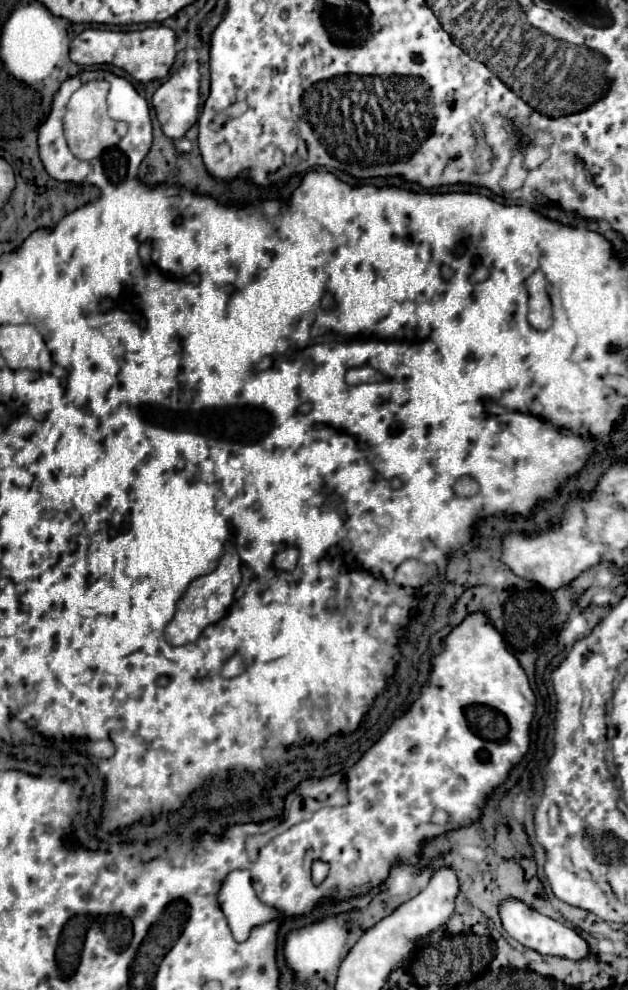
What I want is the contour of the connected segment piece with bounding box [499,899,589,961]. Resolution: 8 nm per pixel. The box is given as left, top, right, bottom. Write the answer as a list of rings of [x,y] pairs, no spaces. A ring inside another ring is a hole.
[[[519,899],[501,901],[499,915],[501,915],[505,931],[513,939],[517,939],[521,945],[525,945],[525,947],[529,947],[529,949],[533,949],[533,951],[537,951],[541,955],[565,957],[565,959],[573,959],[573,961],[581,961],[581,959],[589,957],[589,945],[587,945],[587,941],[575,929],[571,929],[571,927],[567,927],[567,925],[551,919],[551,917],[545,917],[545,915],[537,913],[535,909],[527,907]]]

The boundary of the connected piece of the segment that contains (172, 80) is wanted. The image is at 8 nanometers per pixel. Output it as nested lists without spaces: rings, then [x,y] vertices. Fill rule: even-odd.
[[[197,61],[183,63],[161,87],[153,93],[153,109],[171,139],[181,139],[197,121],[199,115],[199,65]]]

